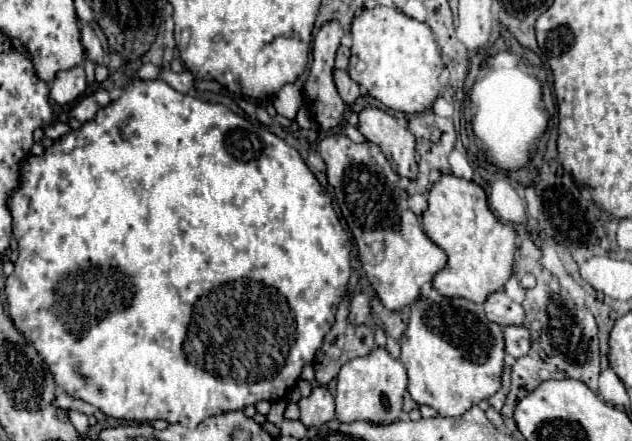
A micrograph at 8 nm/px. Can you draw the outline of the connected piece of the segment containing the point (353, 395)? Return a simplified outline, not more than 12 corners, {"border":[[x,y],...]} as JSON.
{"border":[[384,348],[346,362],[336,420],[398,422],[408,378]]}

